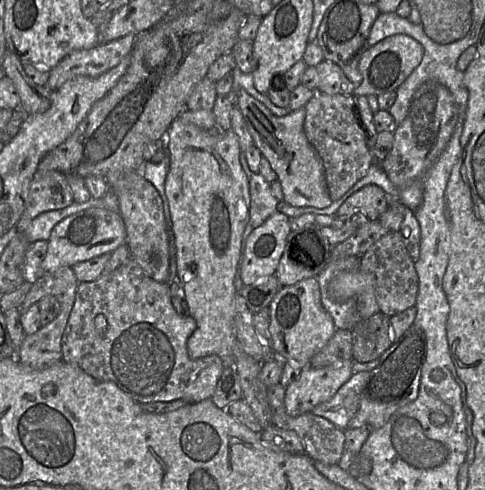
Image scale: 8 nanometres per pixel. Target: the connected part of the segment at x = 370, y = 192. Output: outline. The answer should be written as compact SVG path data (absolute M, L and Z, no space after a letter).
M366 185L345 200L337 210L336 217L359 212L368 220L378 220L391 201L392 199L379 186Z

